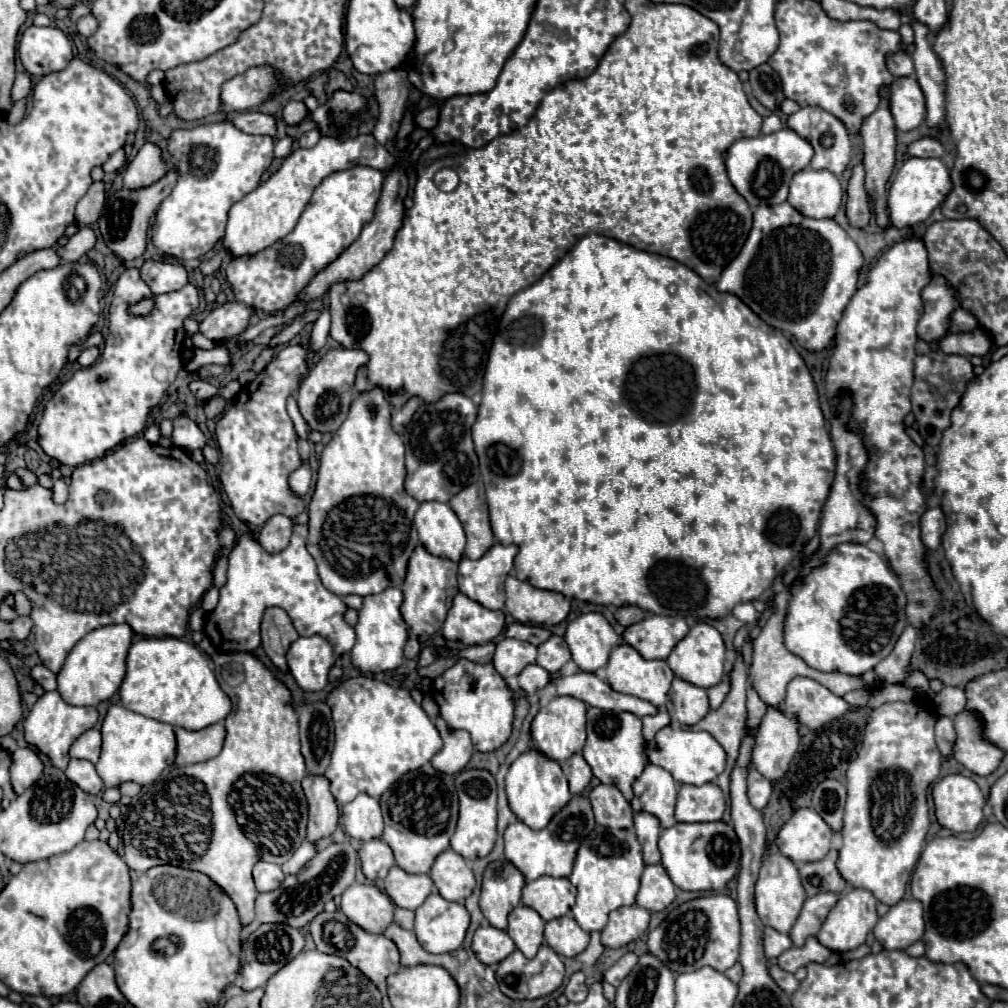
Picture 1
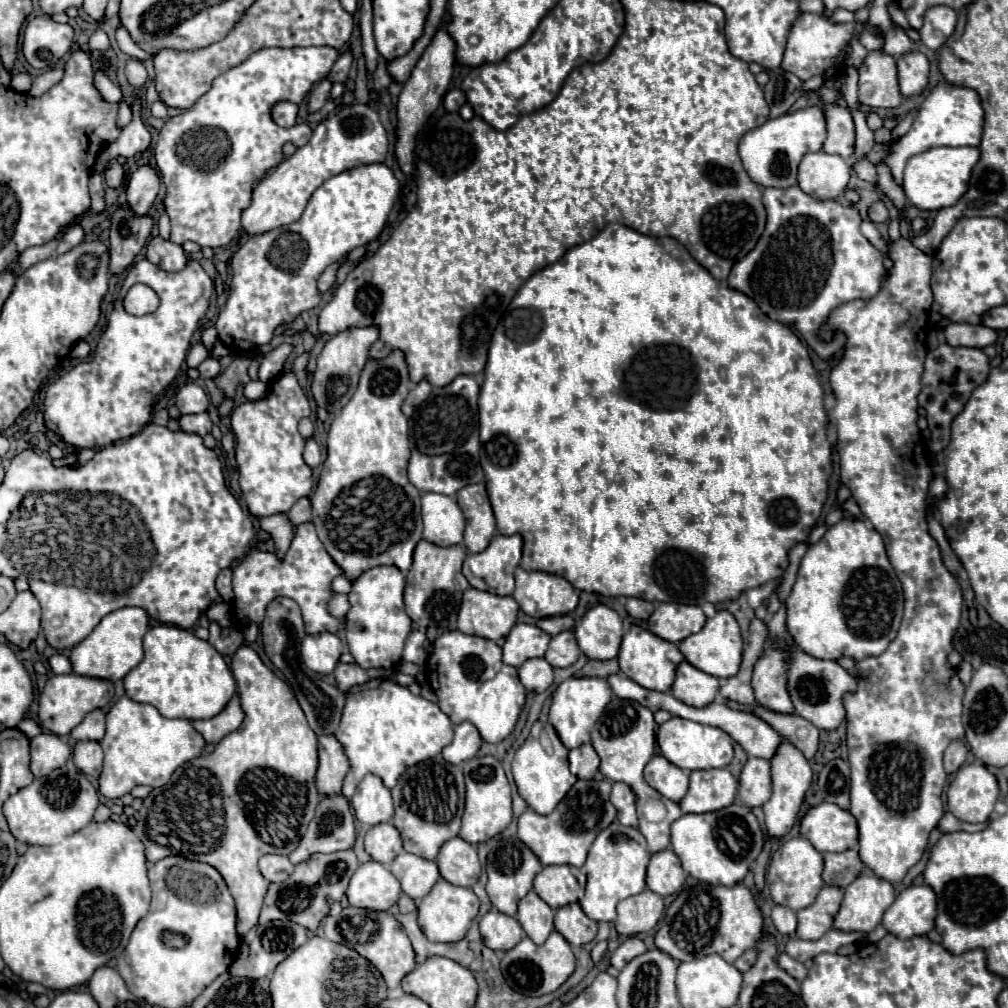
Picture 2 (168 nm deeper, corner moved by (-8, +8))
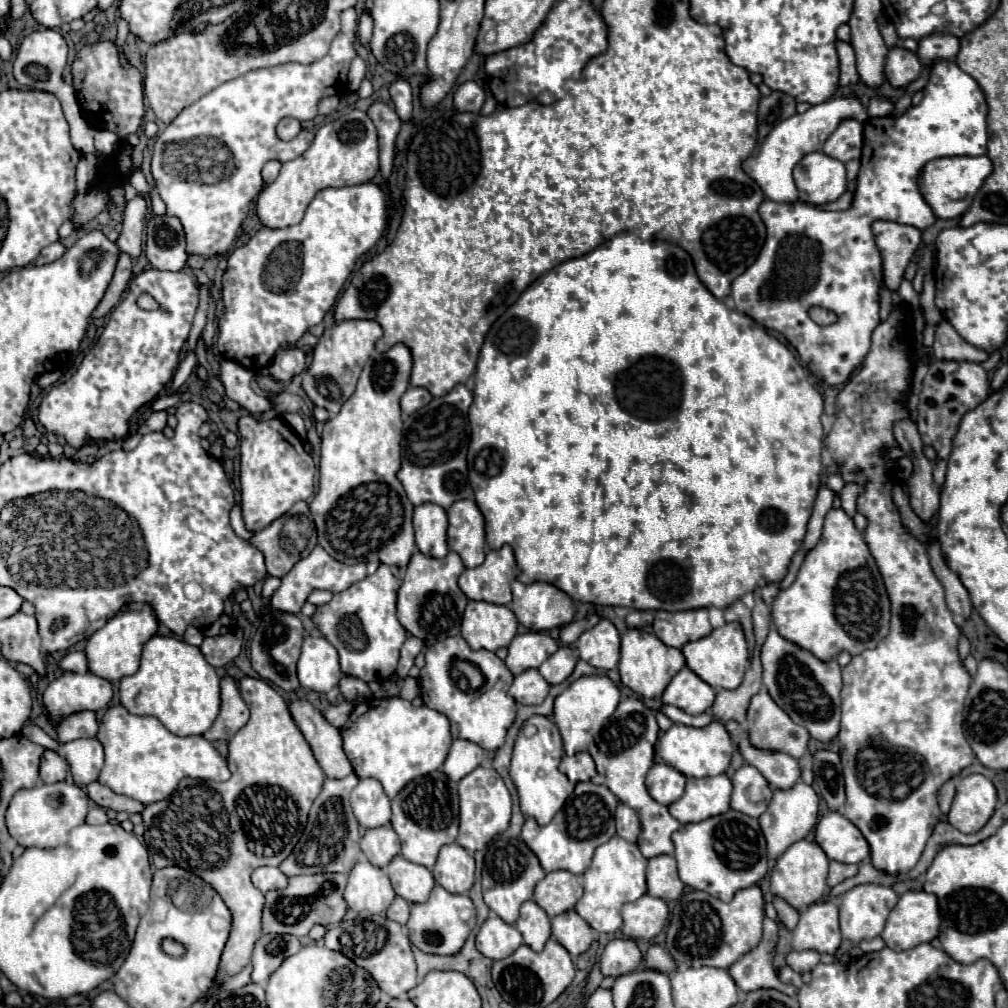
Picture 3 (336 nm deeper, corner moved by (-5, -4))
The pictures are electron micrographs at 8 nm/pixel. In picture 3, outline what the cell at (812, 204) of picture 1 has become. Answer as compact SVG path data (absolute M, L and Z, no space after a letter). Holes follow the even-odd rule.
M821 150L809 152L793 168L793 180L801 202L833 202L845 192L845 166Z

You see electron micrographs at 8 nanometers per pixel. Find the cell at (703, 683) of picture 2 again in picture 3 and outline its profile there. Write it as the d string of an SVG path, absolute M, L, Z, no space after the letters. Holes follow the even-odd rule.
M689 668L679 670L663 692L665 704L677 706L687 714L703 714L707 708L713 706L713 700L715 690Z

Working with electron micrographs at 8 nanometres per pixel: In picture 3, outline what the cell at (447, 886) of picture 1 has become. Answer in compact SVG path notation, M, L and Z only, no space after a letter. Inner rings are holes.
M445 844L439 850L439 858L433 866L433 878L439 886L453 894L465 894L473 886L473 874L475 860L465 848Z

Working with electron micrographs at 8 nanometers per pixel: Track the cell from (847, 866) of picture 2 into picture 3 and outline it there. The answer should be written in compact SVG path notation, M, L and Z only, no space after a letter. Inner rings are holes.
M833 860L833 862L829 864L829 878L827 878L827 884L829 884L829 886L835 886L835 884L843 882L845 878L855 876L857 870L859 870L857 864L843 864L843 862L835 862L835 860Z

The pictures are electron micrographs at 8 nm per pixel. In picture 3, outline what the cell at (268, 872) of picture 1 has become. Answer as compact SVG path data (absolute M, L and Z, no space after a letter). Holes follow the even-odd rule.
M261 866L257 870L253 870L251 874L251 882L255 884L255 888L259 888L263 894L269 890L279 890L287 886L287 876L273 866Z

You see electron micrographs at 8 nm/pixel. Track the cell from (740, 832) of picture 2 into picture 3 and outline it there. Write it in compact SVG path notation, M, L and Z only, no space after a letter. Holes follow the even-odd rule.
M727 810L705 822L685 824L673 834L673 842L679 878L687 886L703 890L723 902L729 902L737 890L757 884L767 874L769 862L759 820L737 810Z

